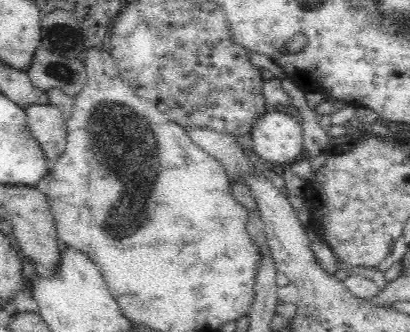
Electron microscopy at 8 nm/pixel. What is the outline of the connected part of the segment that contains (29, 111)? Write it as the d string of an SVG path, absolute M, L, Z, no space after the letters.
M33 104L25 108L30 134L42 148L44 156L55 162L64 153L68 129L58 107L51 104Z

